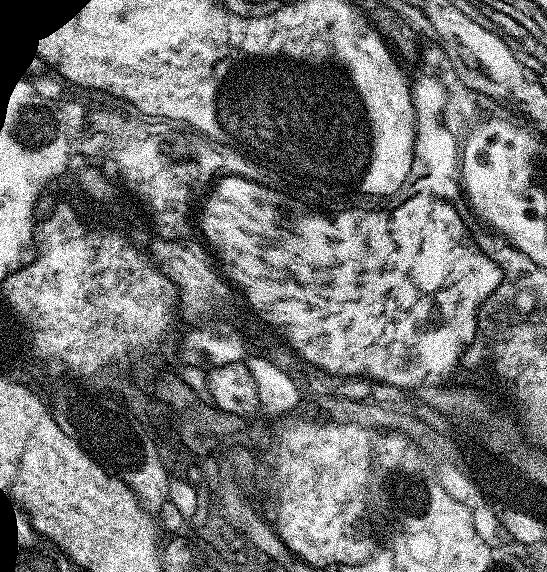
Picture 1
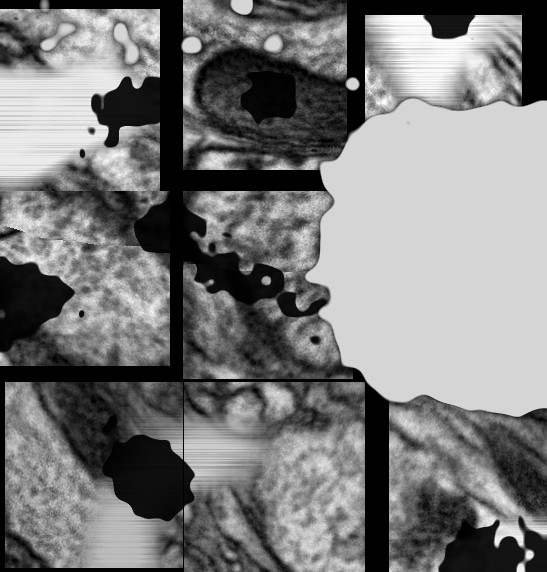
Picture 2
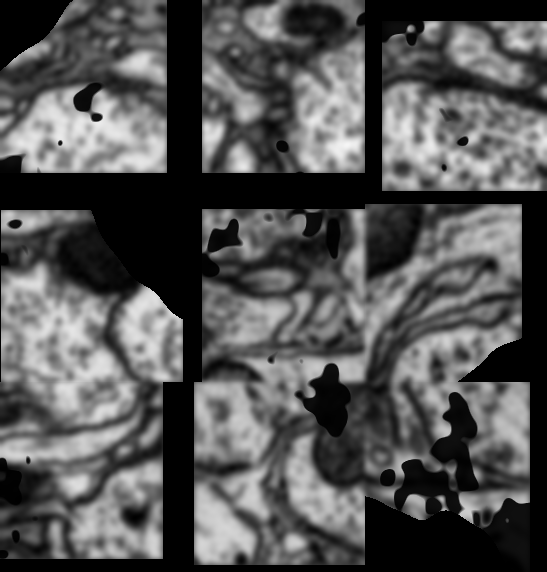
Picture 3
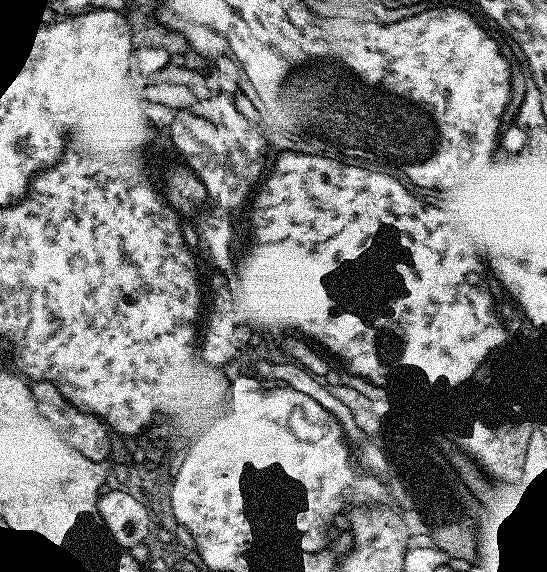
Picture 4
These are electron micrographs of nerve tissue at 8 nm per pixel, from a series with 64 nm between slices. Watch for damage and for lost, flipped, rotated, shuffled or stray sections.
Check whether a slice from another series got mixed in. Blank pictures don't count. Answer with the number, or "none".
none

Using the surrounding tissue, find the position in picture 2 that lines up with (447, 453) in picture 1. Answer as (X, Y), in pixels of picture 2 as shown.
(491, 473)

